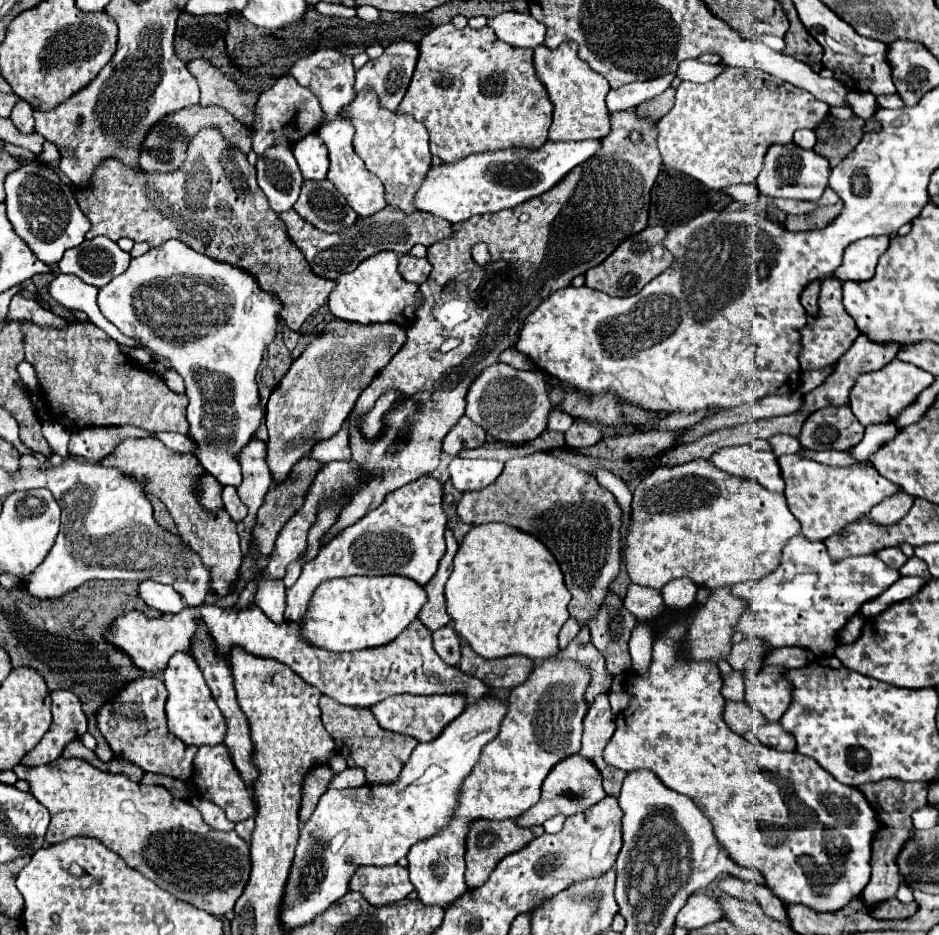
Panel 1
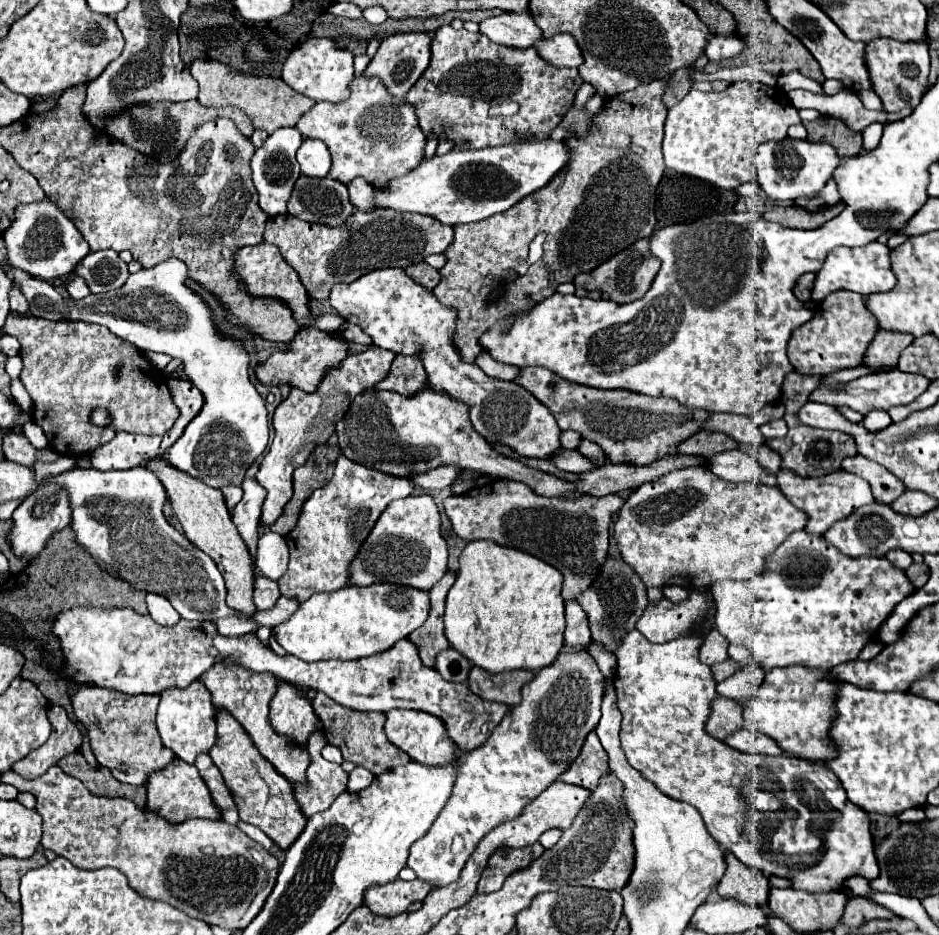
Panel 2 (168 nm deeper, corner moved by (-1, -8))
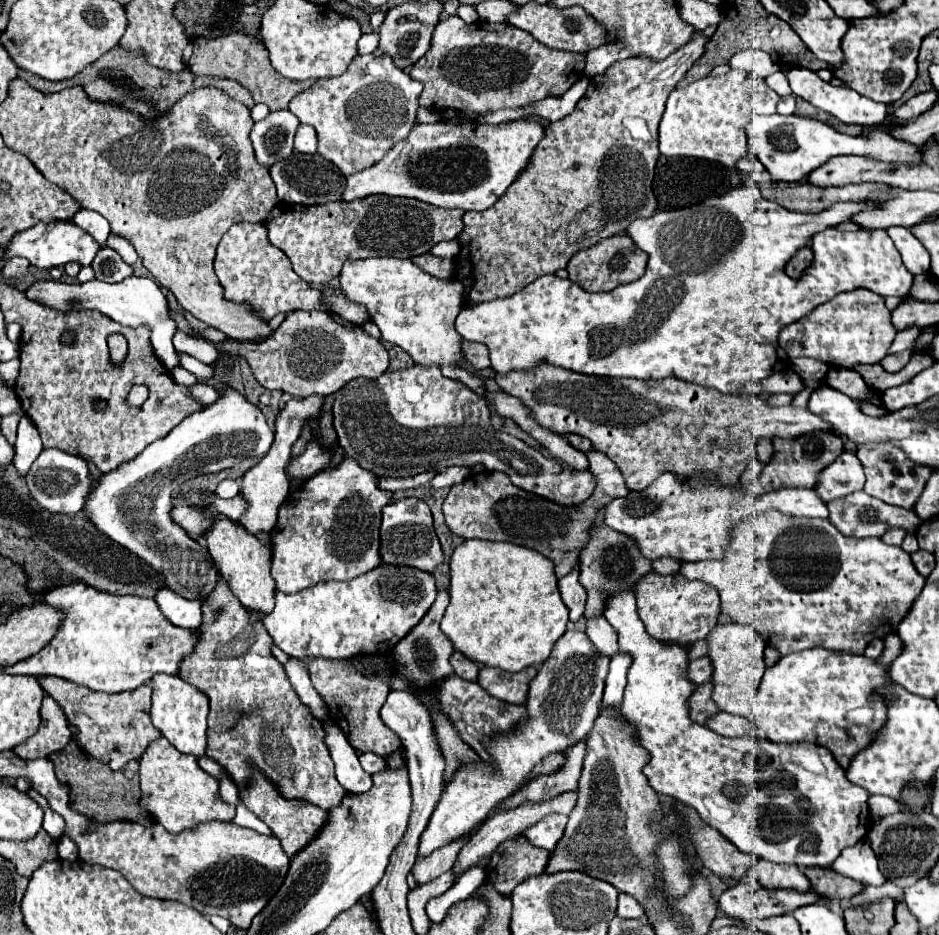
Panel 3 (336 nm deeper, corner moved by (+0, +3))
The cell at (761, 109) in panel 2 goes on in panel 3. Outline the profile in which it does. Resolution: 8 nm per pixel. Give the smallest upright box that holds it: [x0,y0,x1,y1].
[659,70,781,168]

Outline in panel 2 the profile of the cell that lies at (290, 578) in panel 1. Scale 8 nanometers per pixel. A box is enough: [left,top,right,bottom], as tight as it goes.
[278,455,414,603]

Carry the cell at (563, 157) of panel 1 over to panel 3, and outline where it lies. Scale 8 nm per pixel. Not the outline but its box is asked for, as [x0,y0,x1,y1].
[343,120,545,210]

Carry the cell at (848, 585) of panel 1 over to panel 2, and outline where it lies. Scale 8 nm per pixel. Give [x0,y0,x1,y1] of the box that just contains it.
[710,529,914,672]

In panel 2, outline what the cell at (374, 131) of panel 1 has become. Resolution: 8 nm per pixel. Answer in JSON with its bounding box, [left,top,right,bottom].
[296,75,424,187]

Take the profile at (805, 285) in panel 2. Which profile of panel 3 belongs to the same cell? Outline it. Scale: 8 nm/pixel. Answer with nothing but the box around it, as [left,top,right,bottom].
[785,248,813,280]

